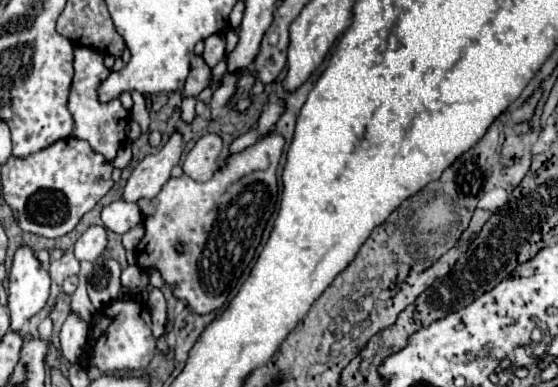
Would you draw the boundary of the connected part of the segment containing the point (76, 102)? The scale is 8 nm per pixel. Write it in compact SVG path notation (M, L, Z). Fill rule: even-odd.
M78 46L74 50L74 82L70 88L70 98L68 98L68 108L74 116L74 138L86 140L92 150L104 156L106 162L112 162L116 158L116 152L122 148L126 142L126 126L130 120L130 112L122 106L118 98L112 102L100 102L98 98L98 88L104 78L108 78L110 70L104 66L104 56L90 46Z

